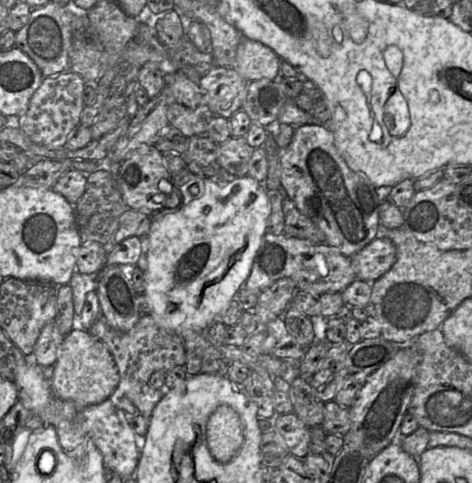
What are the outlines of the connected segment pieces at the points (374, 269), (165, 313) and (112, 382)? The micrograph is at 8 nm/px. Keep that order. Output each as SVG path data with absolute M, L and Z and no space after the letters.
M376 237L350 258L357 279L377 280L393 266L396 260L396 248L386 237Z
M249 176L236 177L225 185L219 185L213 178L204 179L204 194L200 198L192 200L187 206L175 213L155 212L152 215L151 225L147 234L149 250L147 253L147 267L143 272L145 281L145 299L147 301L150 315L166 330L179 334L181 331L193 330L205 332L214 322L220 319L221 315L228 309L234 296L245 284L250 275L254 258L261 246L266 232L267 223L271 214L271 204L265 188L255 179Z
M76 324L65 335L54 364L54 373L50 380L53 394L61 400L71 401L80 408L84 408L109 399L117 389L119 381L120 375L108 348Z

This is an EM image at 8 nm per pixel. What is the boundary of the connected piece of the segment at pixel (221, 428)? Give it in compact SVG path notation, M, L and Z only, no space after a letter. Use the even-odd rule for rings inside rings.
M220 405L207 422L207 444L212 457L219 463L230 462L244 442L240 415L228 405Z

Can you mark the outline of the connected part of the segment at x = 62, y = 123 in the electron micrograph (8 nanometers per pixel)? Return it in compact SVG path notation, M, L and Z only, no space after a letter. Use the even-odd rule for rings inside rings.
M71 71L43 78L30 99L27 111L18 118L20 130L36 144L49 149L64 147L69 134L80 124L85 84L78 74Z

